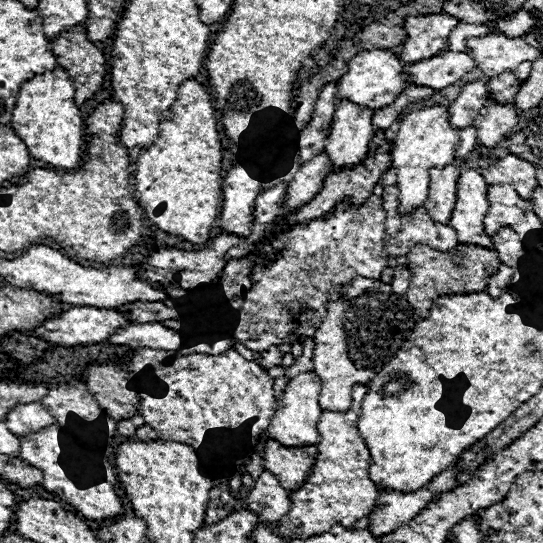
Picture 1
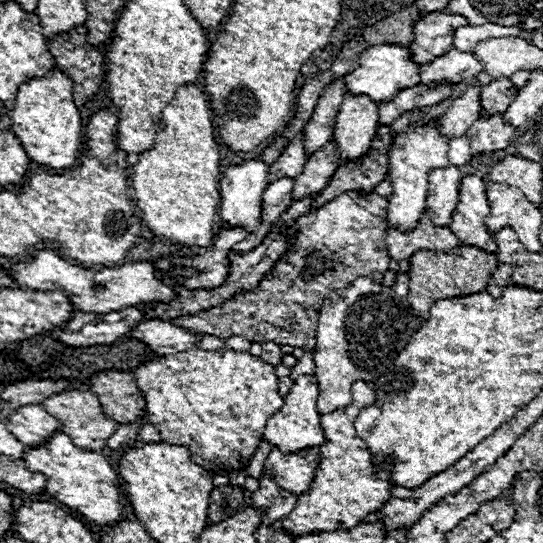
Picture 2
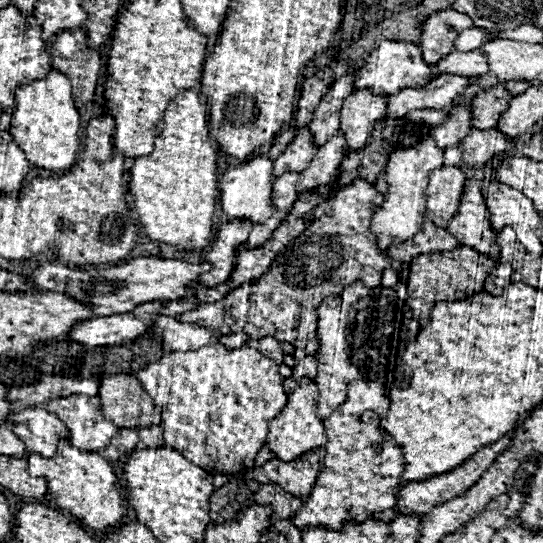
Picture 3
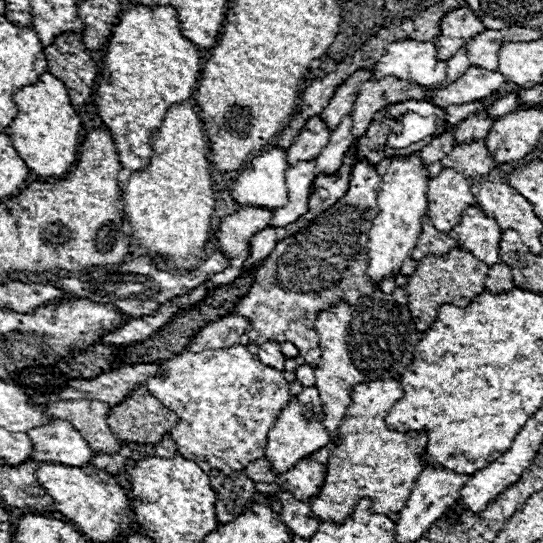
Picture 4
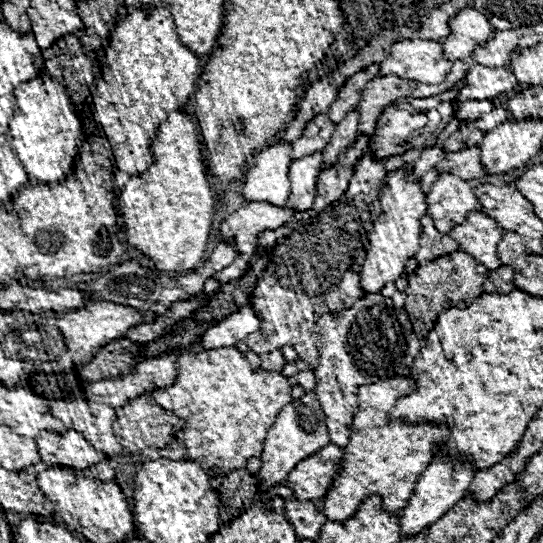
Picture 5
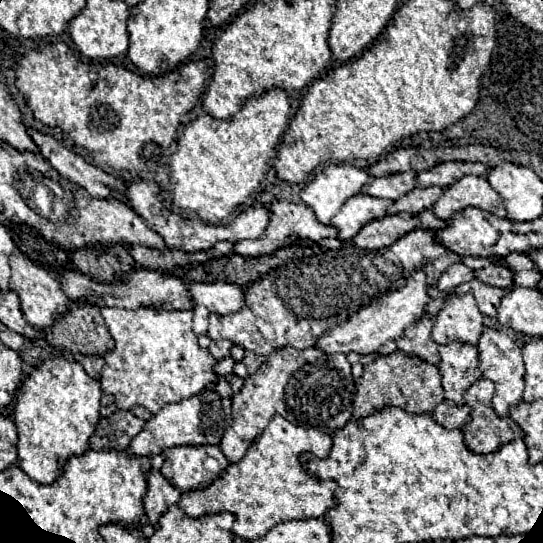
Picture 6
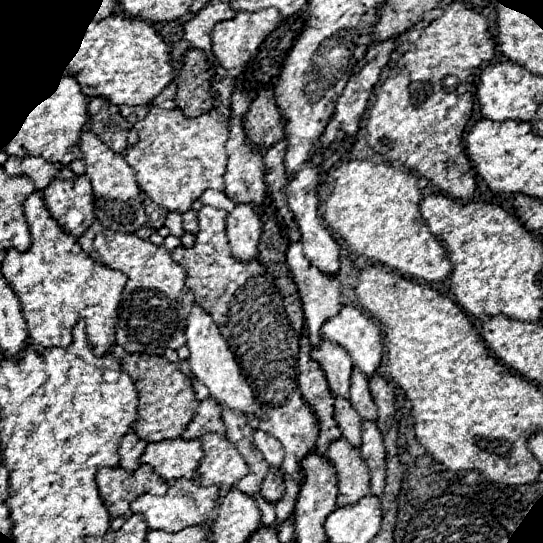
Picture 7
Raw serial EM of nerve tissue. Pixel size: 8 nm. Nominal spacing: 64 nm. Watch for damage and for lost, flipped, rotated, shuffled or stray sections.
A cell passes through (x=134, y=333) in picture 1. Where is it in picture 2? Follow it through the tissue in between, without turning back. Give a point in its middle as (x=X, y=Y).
(x=166, y=339)

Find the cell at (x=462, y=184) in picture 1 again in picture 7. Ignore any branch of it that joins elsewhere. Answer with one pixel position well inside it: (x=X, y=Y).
(x=173, y=459)

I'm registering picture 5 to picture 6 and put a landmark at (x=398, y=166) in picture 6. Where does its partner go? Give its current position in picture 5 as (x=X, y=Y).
(x=313, y=112)

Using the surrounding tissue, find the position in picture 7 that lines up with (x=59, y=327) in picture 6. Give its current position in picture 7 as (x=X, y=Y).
(x=210, y=61)

